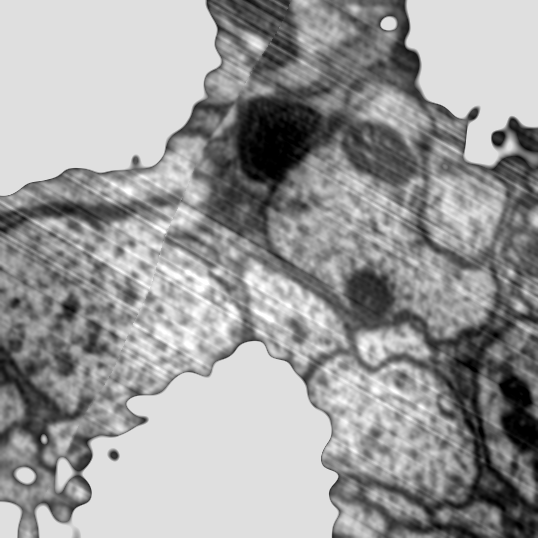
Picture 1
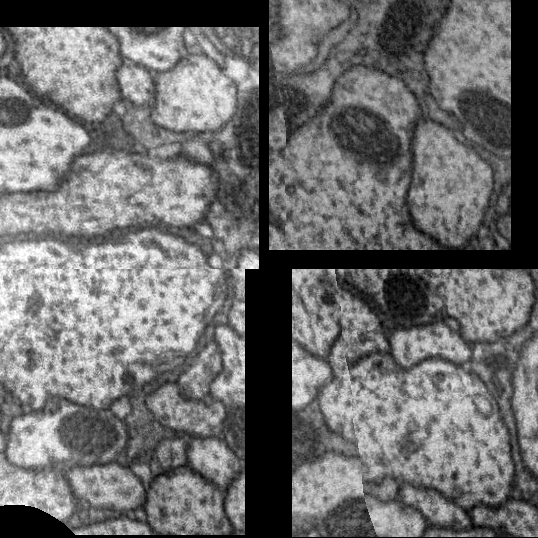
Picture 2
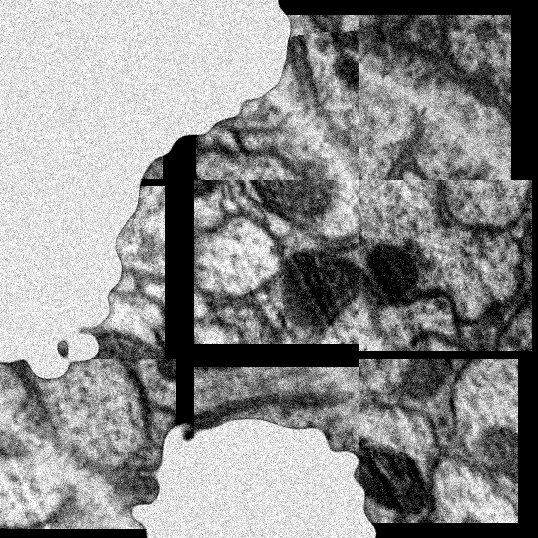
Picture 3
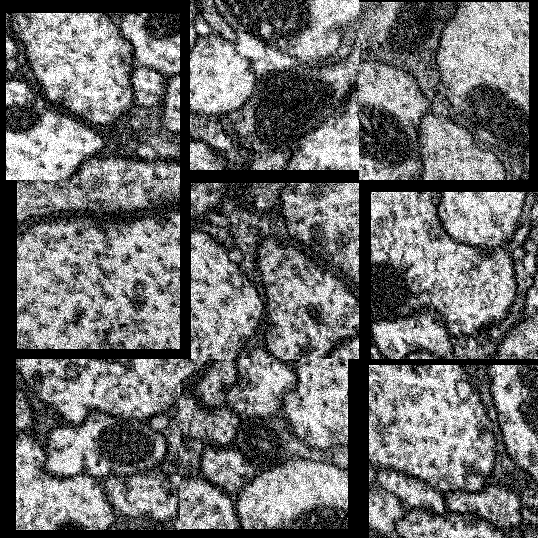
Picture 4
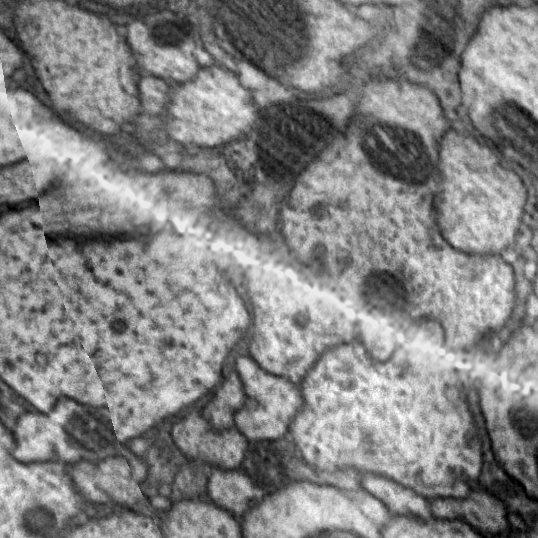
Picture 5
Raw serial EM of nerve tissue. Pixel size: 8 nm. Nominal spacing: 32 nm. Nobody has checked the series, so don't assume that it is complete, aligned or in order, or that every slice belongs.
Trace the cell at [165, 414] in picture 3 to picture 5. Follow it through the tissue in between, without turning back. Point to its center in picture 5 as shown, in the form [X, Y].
[152, 92]

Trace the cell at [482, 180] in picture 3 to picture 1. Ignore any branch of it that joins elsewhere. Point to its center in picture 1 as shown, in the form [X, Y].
[464, 202]

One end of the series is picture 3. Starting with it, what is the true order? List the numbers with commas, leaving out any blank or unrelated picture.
3, 5, 4, 1, 2

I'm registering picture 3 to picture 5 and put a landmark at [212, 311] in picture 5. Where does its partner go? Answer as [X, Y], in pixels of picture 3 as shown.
[379, 124]

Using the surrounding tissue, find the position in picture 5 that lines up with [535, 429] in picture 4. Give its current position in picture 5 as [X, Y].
[524, 437]

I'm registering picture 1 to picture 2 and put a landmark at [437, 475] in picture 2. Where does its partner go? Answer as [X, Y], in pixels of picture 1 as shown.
[403, 476]

